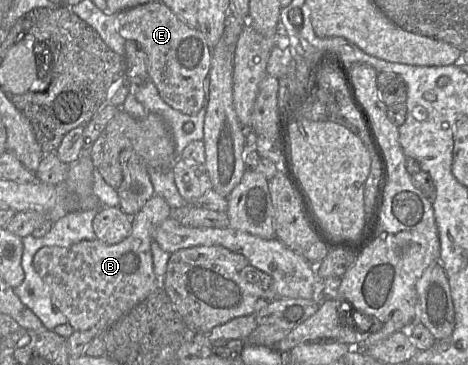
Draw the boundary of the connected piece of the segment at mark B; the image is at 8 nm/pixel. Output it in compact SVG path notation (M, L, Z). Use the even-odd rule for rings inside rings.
M154 194L141 210L132 216L130 235L115 245L105 245L98 240L83 241L70 247L44 247L33 257L33 268L49 287L55 309L60 311L75 331L91 332L94 336L102 335L112 324L127 314L134 306L146 299L159 287L153 268L151 245L154 232L170 215L167 202Z

